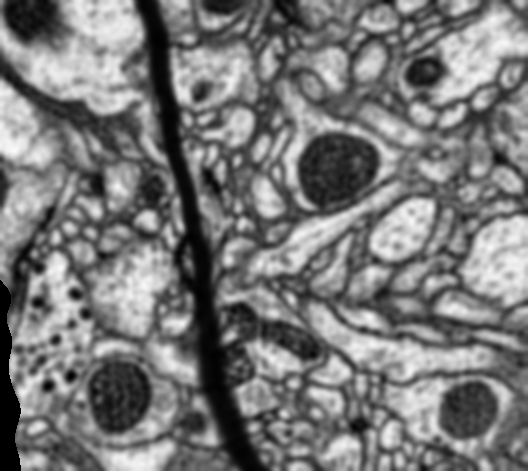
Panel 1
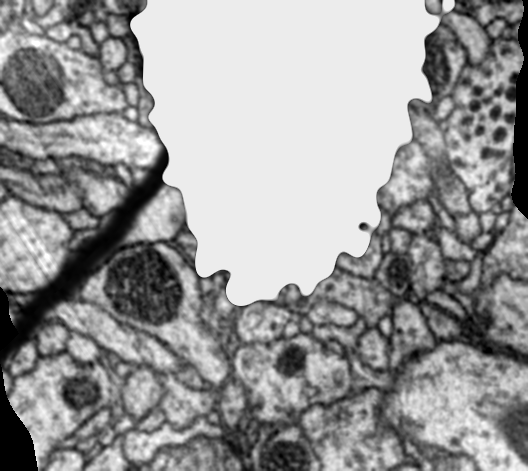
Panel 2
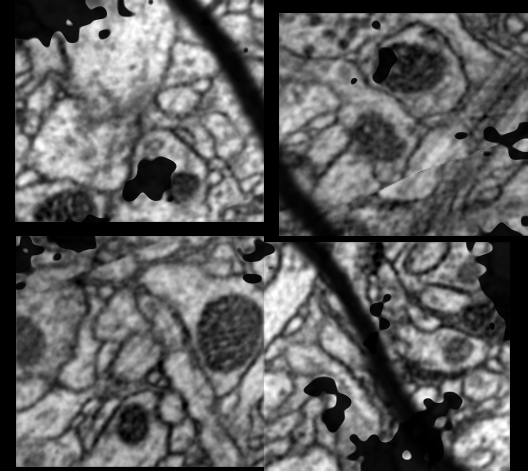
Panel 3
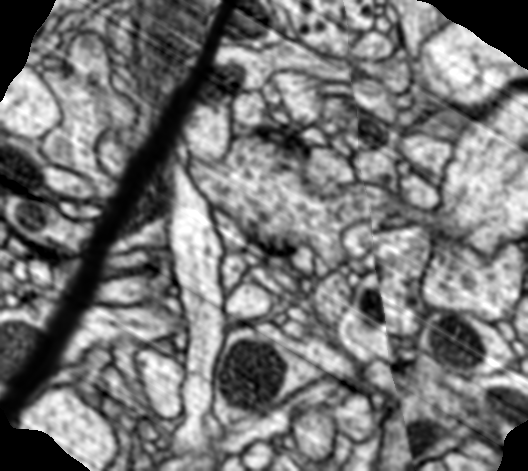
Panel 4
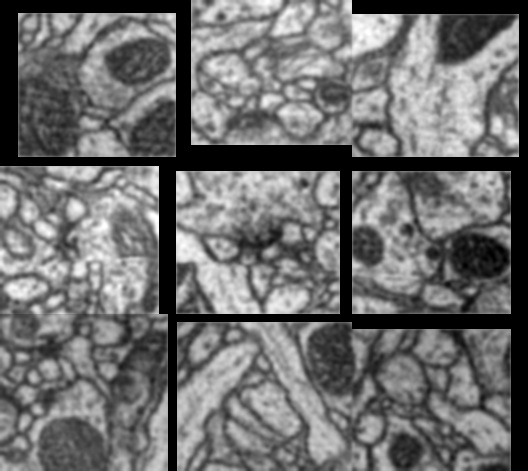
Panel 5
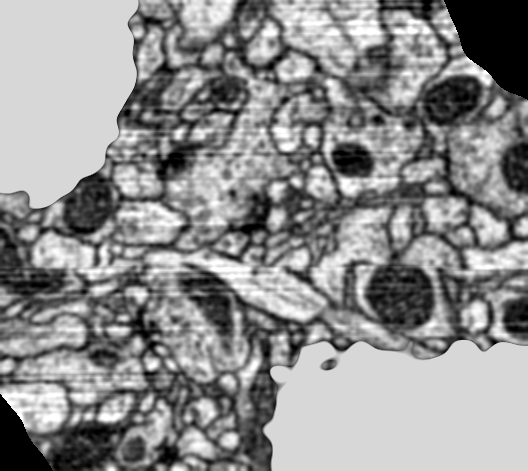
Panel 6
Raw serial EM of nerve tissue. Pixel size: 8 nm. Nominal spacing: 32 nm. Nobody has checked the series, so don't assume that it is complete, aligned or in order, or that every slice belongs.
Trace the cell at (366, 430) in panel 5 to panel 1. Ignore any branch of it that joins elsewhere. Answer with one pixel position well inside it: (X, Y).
(425, 117)

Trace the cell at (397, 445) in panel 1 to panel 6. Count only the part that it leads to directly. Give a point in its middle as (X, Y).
(178, 470)

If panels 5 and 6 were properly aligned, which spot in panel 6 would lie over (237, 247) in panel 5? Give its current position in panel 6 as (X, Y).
(244, 235)

